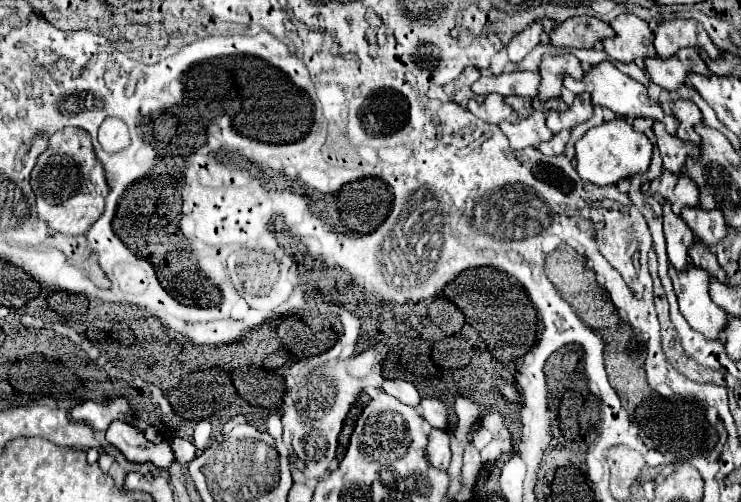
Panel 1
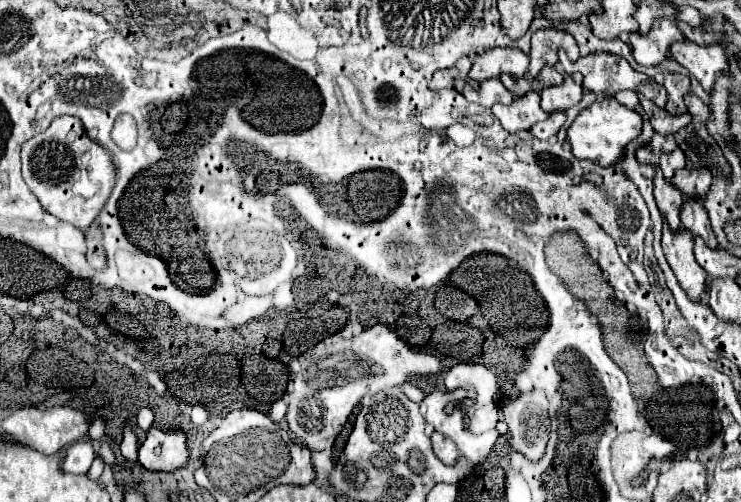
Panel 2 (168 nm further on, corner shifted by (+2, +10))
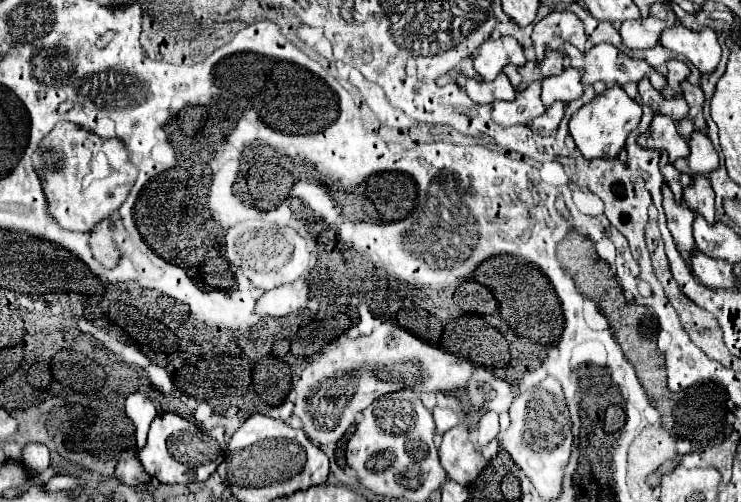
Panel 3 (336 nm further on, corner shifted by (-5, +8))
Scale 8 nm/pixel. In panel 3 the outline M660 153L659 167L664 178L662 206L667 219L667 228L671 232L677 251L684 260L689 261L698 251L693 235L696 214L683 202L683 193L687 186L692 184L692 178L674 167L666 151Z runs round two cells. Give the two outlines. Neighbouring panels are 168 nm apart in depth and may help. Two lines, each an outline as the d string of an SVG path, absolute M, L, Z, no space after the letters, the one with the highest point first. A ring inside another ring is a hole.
M666 151L660 152L659 167L661 167L661 174L664 178L664 184L669 186L669 190L672 191L676 203L683 202L683 193L688 185L692 184L692 178L686 173L682 173L681 170L677 170L668 158Z
M669 186L662 187L662 206L667 219L667 228L671 232L675 247L684 260L689 261L698 249L693 235L693 223L696 214L686 207L686 203L676 203Z

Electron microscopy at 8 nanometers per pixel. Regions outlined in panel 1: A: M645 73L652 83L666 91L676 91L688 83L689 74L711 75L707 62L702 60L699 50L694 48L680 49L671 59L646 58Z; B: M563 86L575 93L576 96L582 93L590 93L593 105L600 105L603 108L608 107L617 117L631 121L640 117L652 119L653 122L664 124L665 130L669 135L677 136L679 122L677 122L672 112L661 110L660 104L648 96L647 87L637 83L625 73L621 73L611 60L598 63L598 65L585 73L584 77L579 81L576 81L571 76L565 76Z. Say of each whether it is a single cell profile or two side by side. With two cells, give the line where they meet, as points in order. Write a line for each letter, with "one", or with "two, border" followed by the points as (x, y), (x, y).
A: one
B: one

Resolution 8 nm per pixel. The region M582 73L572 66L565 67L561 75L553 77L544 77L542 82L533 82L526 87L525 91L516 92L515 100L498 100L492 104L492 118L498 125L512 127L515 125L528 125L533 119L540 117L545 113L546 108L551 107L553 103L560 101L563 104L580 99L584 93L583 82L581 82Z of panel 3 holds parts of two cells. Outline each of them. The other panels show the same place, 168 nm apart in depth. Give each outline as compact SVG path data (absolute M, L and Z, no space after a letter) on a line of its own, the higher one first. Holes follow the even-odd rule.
M572 66L565 67L561 75L544 77L541 94L543 106L549 108L557 101L569 104L575 99L580 99L584 93L581 77L582 73Z
M533 82L525 91L516 92L515 100L498 100L492 104L492 118L498 125L512 127L528 125L533 119L545 113L543 106L542 82Z

